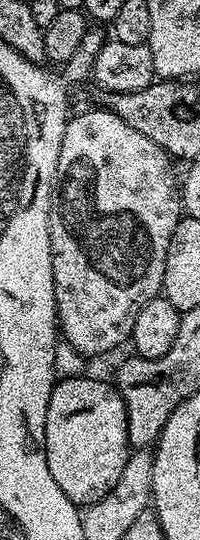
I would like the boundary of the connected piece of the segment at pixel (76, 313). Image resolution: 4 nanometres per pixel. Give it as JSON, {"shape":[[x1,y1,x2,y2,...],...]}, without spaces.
{"shape":[[97,107,97,108,98,108,98,109,90,109,90,110,88,110,88,111,87,111,87,113,78,113,78,114,76,114,76,115,75,115,75,117,74,117,74,114,73,114,73,116,71,116,71,117,70,117,70,118,69,118,69,120,67,120,67,122,66,122,66,130,65,130,65,131,64,131,64,139,63,139,63,140,62,140,62,142,61,142,61,143,60,143,60,155,59,155,59,156,58,156,58,176,57,176,57,178,56,178,56,196,55,196,55,197,54,197,54,198,53,198,53,201,52,201,52,204,51,204,51,207,50,207,50,250,51,250,51,251,52,251,52,271,53,271,53,272,54,272,54,294,55,294,55,295,56,295,56,307,57,307,57,308,58,308,58,328,59,328,59,330,60,330,60,337,61,337,61,340,62,340,62,341,63,341,63,342,65,342,65,344,68,344,68,345,70,345,70,346,71,346,71,348,73,348,73,349,74,349,74,350,75,350,75,352,77,352,77,353,78,353,78,354,81,354,81,355,82,355,82,357,83,357,83,358,86,358,86,359,89,359,89,357,98,357,98,356,100,356,100,355,101,355,101,353,110,353,110,352,112,352,112,351,113,351,113,349,114,349,114,348,116,348,116,347,117,347,117,345,122,345,122,344,124,344,124,343,125,343,125,344,127,344,127,342,129,342,129,341,130,341,130,332,131,332,131,331,132,331,132,327,133,327,133,326,134,326,134,324,135,324,135,323,136,323,136,315,140,315,140,311,141,311,141,310,142,310,142,305,143,305,143,304,144,304,144,303,148,303,148,302,149,302,149,301,151,301,151,300,152,300,152,298,154,298,154,297,157,297,157,296,159,296,159,294,161,294,161,293,162,293,162,292,163,292,163,288,162,288,162,280,163,280,163,279,164,279,164,267,165,267,165,266,166,266,166,256,167,256,167,255,168,255,168,243,169,243,169,242,170,242,170,240,171,240,171,239,172,239,172,235,173,235,173,234,174,234,174,232,175,232,175,231,176,231,176,227,177,227,177,226,178,226,178,223,179,223,179,221,181,221,181,220,182,220,182,218,183,218,183,216,184,216,184,210,183,210,183,207,182,207,182,203,181,203,181,200,180,200,180,189,179,189,179,186,178,186,178,185,177,185,177,184,176,184,176,177,175,177,175,181,174,181,174,173,173,173,173,171,172,171,172,170,170,170,170,164,172,164,172,158,171,158,171,156,170,156,170,154,169,154,169,153,166,153,166,152,165,152,165,151,164,151,164,150,162,150,162,149,161,149,161,147,159,147,159,145,157,145,157,144,156,144,156,143,152,143,152,139,144,139,144,135,140,135,140,131,132,131,132,127,128,127,128,123,124,123,124,119,120,119,120,118,119,118,119,117,118,117,118,116,116,116,116,114,114,114,114,112,113,112,113,111,112,111,112,110,111,110,111,109,107,109,107,108,105,108,105,107]]}

